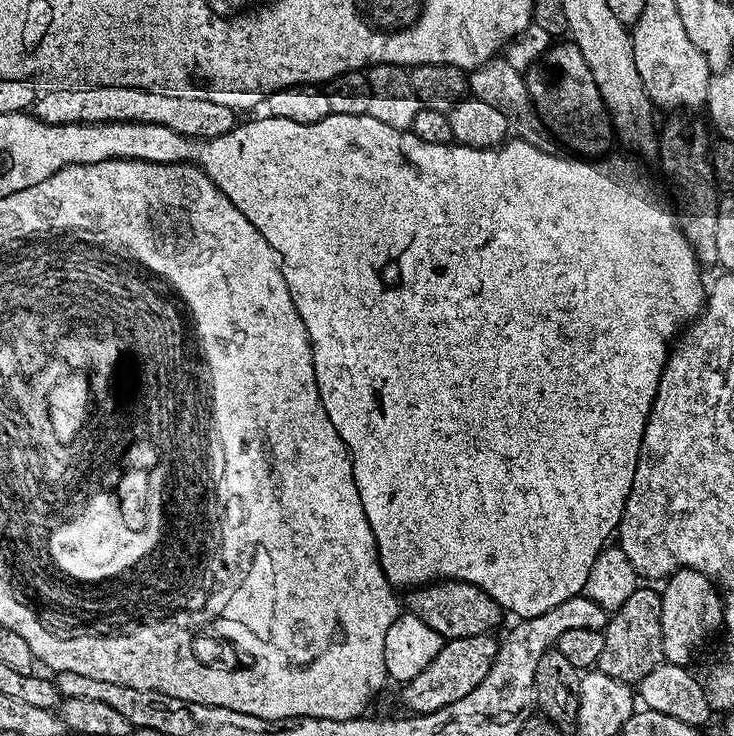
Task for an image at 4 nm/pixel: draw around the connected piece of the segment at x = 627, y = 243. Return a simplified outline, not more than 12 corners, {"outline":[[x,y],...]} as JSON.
{"outline":[[269,116],[388,583],[585,591],[706,303],[624,156]]}

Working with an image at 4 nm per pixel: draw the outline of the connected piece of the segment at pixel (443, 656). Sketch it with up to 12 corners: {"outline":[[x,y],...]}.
{"outline":[[497,637],[444,640],[402,685],[409,713],[466,698],[494,666]]}

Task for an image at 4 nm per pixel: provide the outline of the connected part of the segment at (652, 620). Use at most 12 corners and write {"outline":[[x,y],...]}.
{"outline":[[637,586],[603,628],[596,668],[635,685],[662,663],[661,593]]}

